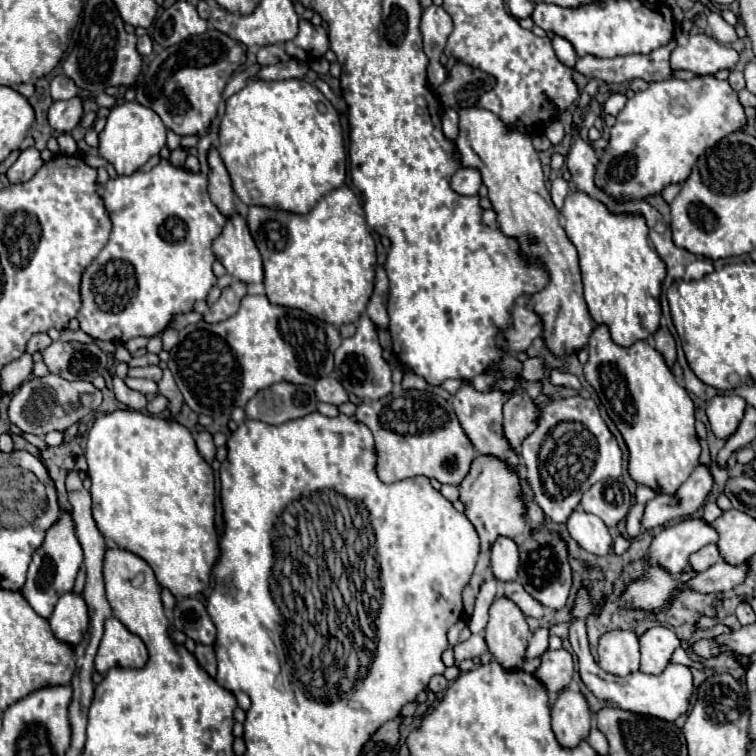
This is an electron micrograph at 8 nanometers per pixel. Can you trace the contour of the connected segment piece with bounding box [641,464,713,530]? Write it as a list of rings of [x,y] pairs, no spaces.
[[[699,464],[689,476],[689,480],[673,496],[657,494],[653,500],[645,504],[641,528],[649,530],[669,522],[671,518],[693,514],[705,504],[711,486],[713,486],[713,476],[709,472],[709,466]]]

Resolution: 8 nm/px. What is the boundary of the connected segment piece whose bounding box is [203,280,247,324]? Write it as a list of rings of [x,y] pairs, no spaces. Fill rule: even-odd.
[[[233,280],[231,286],[221,290],[221,296],[217,302],[213,302],[209,306],[209,312],[203,316],[205,322],[215,324],[215,322],[223,322],[229,316],[233,316],[239,308],[239,302],[243,300],[243,296],[247,294],[247,284],[241,280]]]

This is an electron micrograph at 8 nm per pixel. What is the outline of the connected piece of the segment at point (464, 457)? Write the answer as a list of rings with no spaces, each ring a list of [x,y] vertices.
[[[405,390],[393,392],[381,400],[361,402],[355,418],[369,426],[377,446],[377,474],[385,484],[393,484],[411,476],[437,478],[441,484],[459,486],[475,458],[475,446],[463,432],[451,402],[437,390]]]

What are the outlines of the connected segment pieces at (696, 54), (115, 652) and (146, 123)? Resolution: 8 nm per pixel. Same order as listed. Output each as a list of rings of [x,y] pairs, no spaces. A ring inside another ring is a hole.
[[[691,34],[685,44],[671,52],[673,70],[691,70],[695,74],[715,74],[737,64],[739,54],[731,46],[721,46],[707,34]]]
[[[109,618],[105,622],[105,634],[95,658],[95,670],[105,676],[111,668],[143,668],[149,660],[149,652],[145,642],[129,632],[125,624],[117,618]]]
[[[123,102],[121,106],[113,106],[103,132],[99,134],[99,152],[111,162],[117,174],[133,174],[137,172],[151,156],[159,154],[167,142],[167,128],[151,108],[141,106],[139,102]]]

